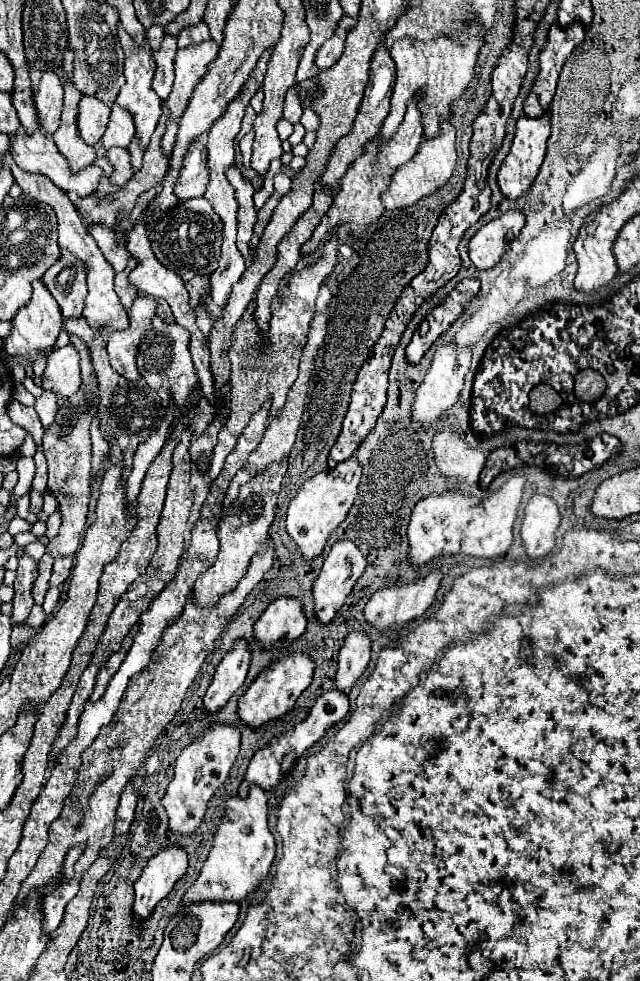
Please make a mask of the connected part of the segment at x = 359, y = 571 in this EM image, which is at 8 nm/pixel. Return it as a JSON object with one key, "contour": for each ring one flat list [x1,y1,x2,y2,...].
{"contour":[[338,540,332,546,332,550,324,558,324,566,322,566,318,578,314,580,314,586,312,586,314,614,316,614,318,624,326,626,326,624,332,622,332,618,338,614,338,610,346,602,346,596,352,592,352,586,364,574,364,568,366,568,366,560,364,560,364,556,360,554,360,550,350,540]]}

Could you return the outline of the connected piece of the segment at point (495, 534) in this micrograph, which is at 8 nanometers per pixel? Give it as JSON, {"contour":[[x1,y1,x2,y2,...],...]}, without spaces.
{"contour":[[512,476,496,494,486,500,464,496,460,490,430,494,420,500,408,524,408,564,418,572,424,564,450,554,474,558,500,558,512,544,512,526,522,498,524,476]]}

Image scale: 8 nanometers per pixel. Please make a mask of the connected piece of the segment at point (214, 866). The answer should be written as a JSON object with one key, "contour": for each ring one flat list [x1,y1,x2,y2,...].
{"contour":[[258,786,250,788,246,800,232,796,226,802,226,812,218,832,214,836,214,846,202,866,200,876,184,894,184,906,194,902,242,902,268,876,276,852,274,836,268,830,268,812,266,812,266,792]]}

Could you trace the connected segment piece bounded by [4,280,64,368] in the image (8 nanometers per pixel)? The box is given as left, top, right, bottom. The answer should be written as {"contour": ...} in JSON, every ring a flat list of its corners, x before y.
{"contour":[[36,280,32,282,32,298,26,306,22,306,22,310,18,310,18,314,12,318,12,332,10,336,4,340,4,350,10,354,10,356,24,356,28,366,32,368,34,362,44,356,48,358,48,354,54,350,54,344,56,344,56,336,60,334,62,330,62,312,58,310,58,302,54,302,52,294,48,292,48,288]]}

